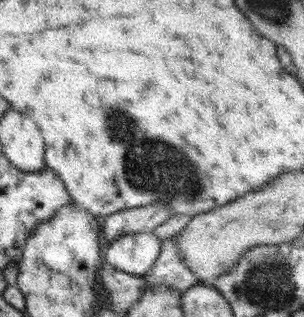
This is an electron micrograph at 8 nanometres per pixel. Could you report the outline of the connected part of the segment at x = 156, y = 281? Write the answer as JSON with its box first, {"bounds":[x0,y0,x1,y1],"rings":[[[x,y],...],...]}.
{"bounds":[143,237,199,293],"rings":[[[173,237],[160,242],[158,257],[143,278],[147,287],[167,287],[178,293],[199,284],[197,277],[186,267]]]}

